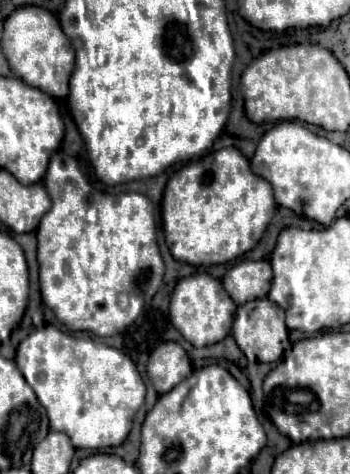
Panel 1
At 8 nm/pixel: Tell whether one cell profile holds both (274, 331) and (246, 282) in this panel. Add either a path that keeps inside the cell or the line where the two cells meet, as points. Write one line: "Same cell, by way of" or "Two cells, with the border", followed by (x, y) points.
Two cells, with the border (236, 306), (242, 305), (243, 303), (247, 303), (247, 301), (250, 300), (268, 298)

